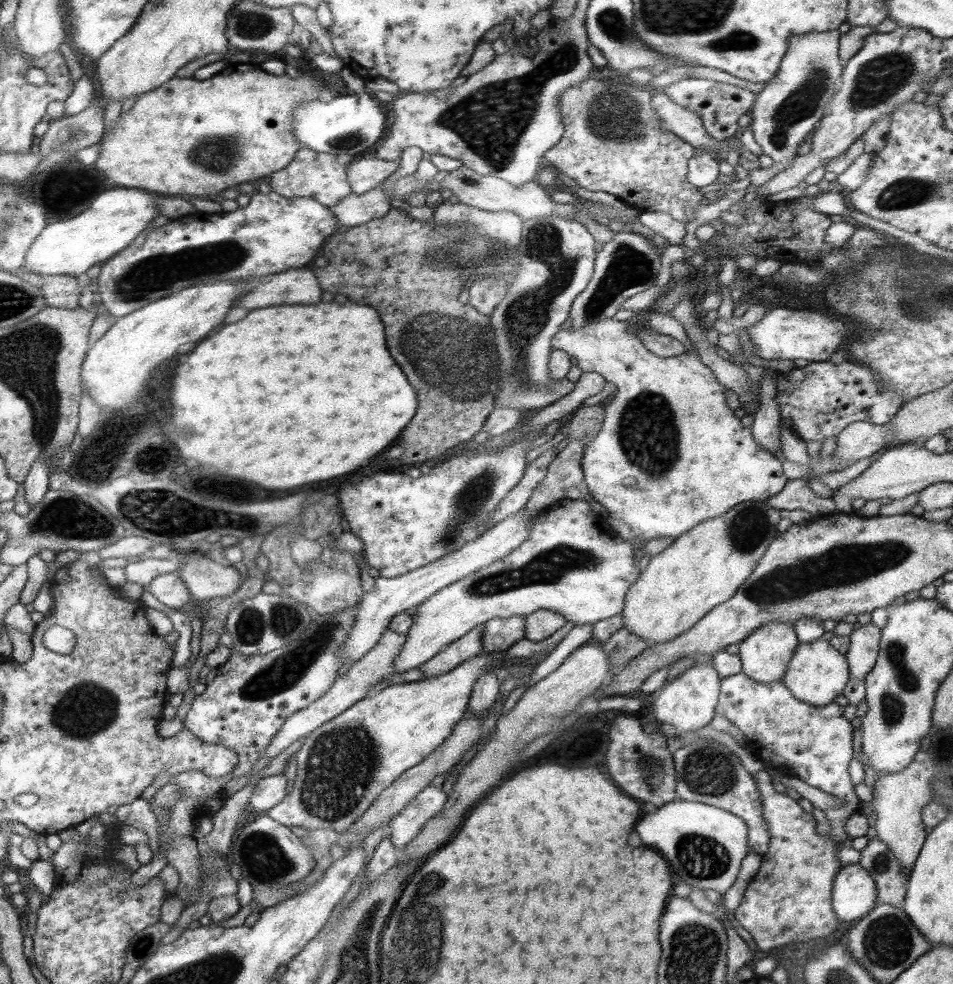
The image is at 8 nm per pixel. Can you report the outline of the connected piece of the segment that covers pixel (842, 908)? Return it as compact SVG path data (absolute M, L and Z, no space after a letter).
M859 863L842 866L832 887L832 906L840 923L864 918L876 901L876 883L870 873Z

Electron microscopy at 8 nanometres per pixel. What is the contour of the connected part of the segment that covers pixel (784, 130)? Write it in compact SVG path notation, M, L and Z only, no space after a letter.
M836 29L793 36L788 40L788 50L778 73L757 94L749 114L752 117L749 127L763 154L772 158L775 164L794 160L798 146L808 140L816 130L815 125L826 115L827 104L834 97L843 75L844 67L838 54L840 35Z

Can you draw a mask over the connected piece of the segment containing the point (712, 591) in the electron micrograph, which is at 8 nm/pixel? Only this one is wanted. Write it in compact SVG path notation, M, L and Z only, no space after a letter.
M748 500L716 518L696 524L690 531L677 537L660 554L652 557L646 570L631 584L621 612L623 626L628 632L646 640L648 646L668 642L690 630L708 611L736 594L756 569L776 534L779 534L777 525L781 519L780 510L768 506L766 500Z

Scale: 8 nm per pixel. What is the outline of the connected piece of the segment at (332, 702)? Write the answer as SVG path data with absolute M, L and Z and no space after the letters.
M387 629L370 652L365 654L358 662L354 662L352 668L346 674L337 676L334 684L322 698L288 716L284 721L283 727L271 738L270 744L265 748L264 755L272 759L278 756L292 742L299 738L304 738L308 733L320 728L325 722L336 718L341 712L348 710L350 706L362 700L373 688L382 685L382 683L388 683L389 685L400 682L410 683L408 674L394 674L394 661L397 659L395 656L398 656L406 639L407 636L405 634L398 634L393 630Z

